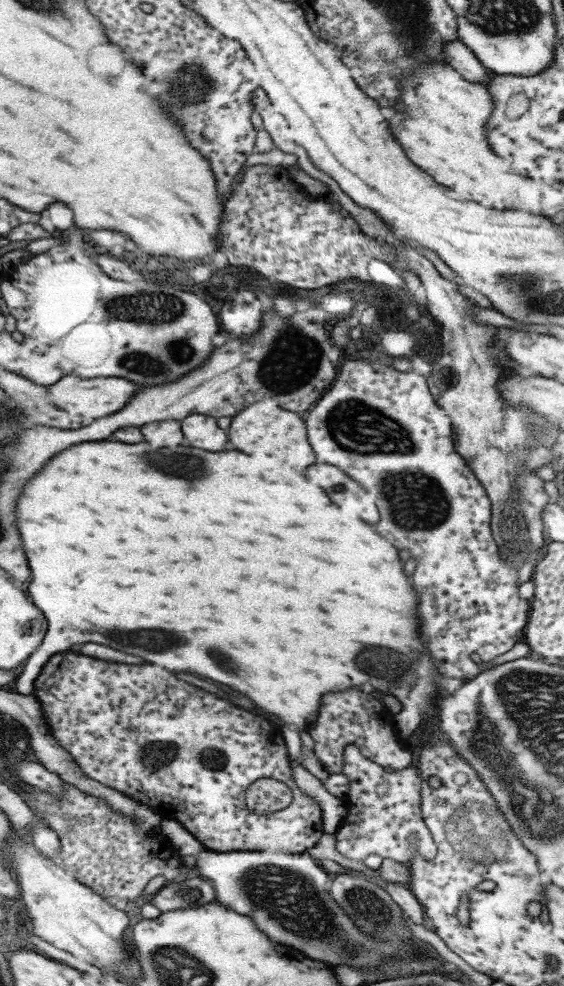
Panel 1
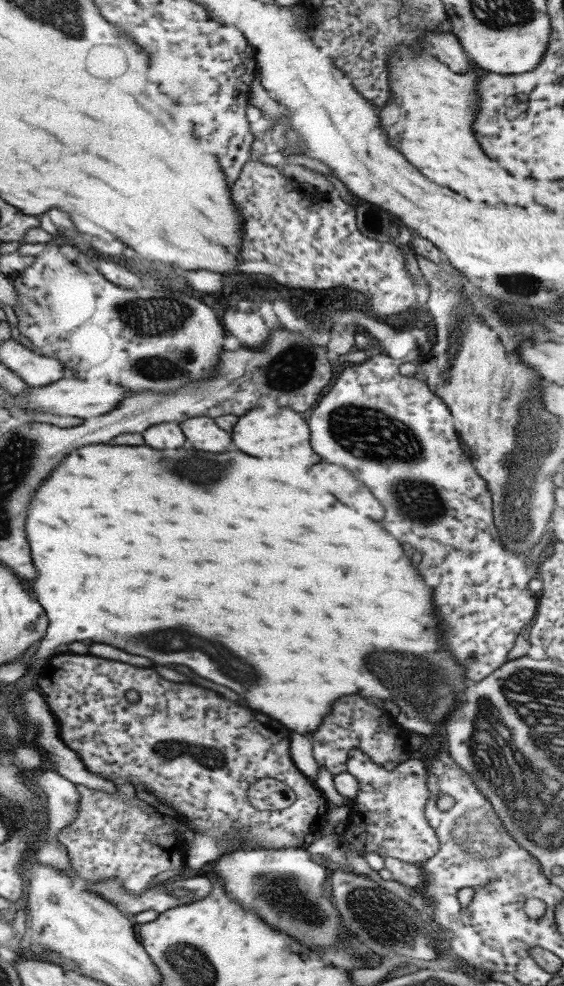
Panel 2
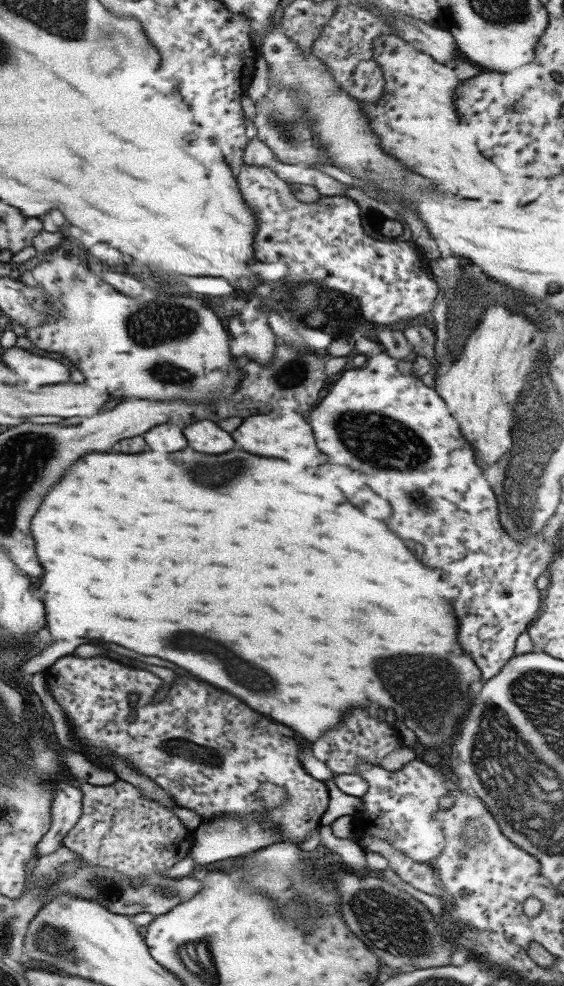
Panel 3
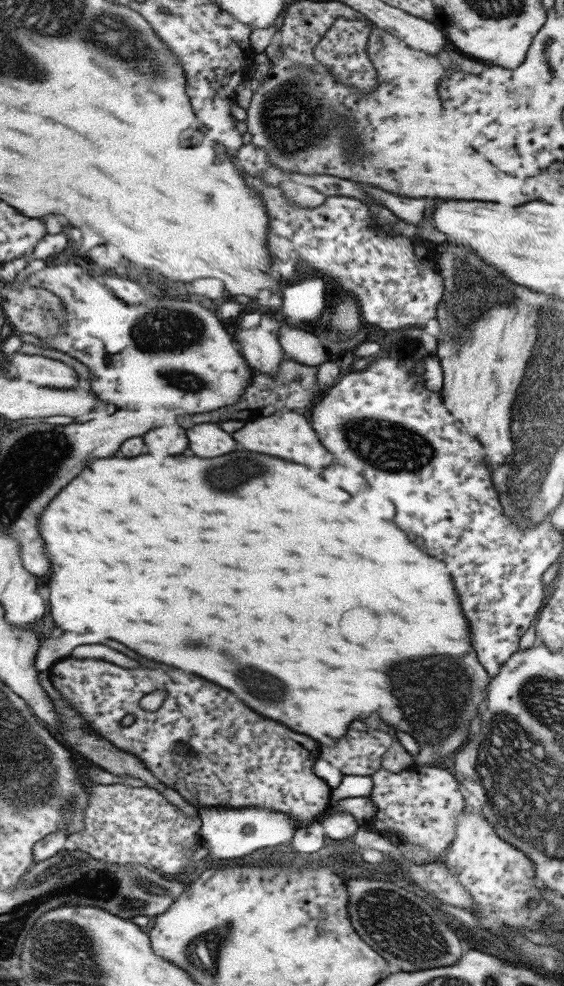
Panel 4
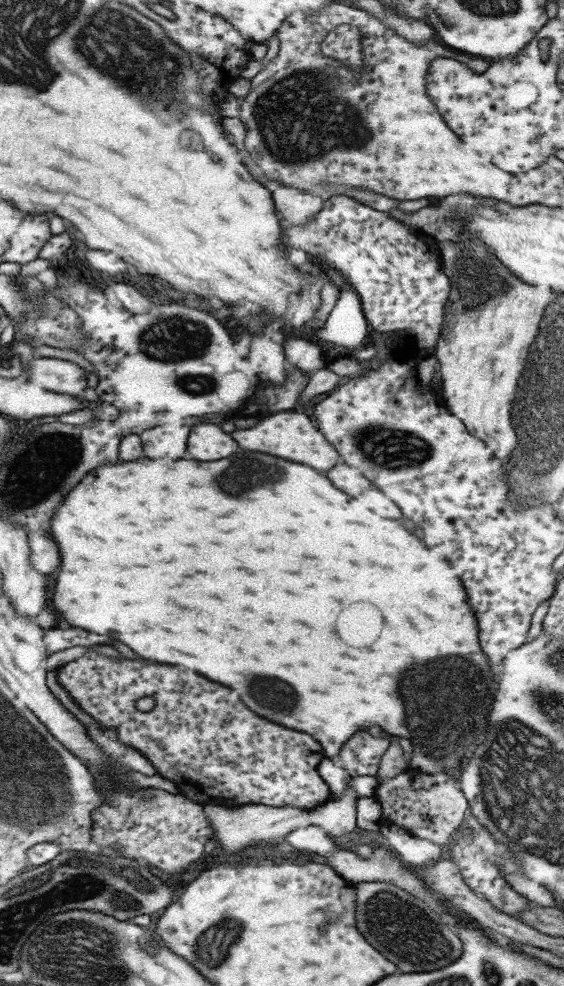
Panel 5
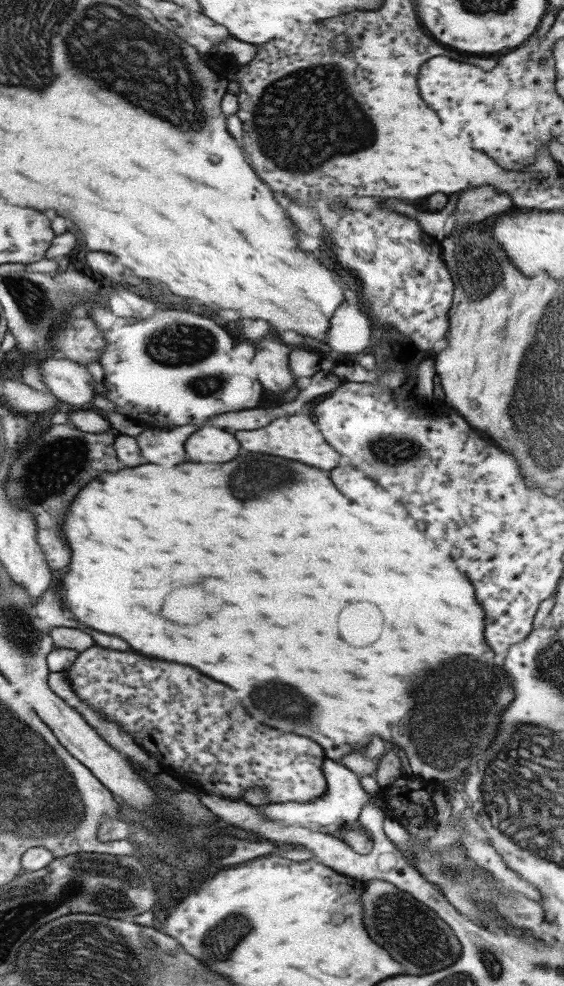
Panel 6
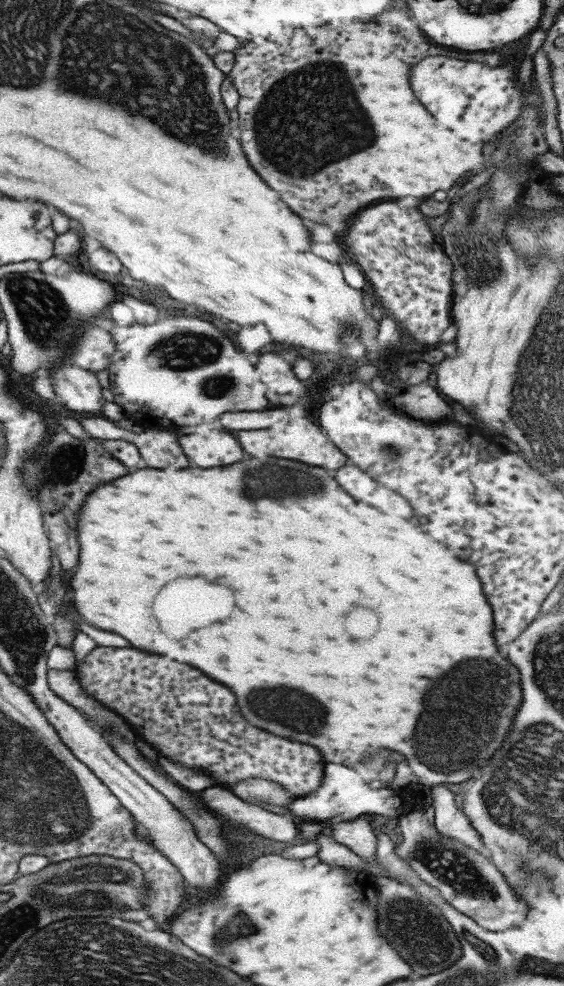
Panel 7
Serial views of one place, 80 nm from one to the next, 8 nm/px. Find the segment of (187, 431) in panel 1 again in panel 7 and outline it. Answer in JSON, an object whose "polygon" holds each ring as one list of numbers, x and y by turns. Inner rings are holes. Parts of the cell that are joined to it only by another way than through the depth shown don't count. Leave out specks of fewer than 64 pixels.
{"polygon":[[227,432,189,434,181,436,177,442,183,454,189,458,189,462,199,468,233,464,243,456,237,440]]}

